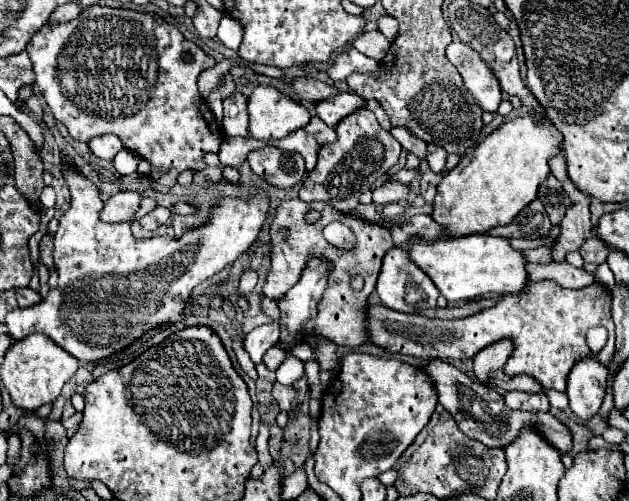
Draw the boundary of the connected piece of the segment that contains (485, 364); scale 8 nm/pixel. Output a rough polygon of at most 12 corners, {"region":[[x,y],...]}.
{"region":[[500,339],[474,355],[474,373],[488,381],[512,357],[514,341]]}

